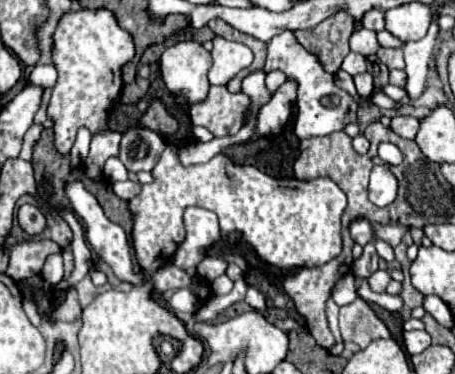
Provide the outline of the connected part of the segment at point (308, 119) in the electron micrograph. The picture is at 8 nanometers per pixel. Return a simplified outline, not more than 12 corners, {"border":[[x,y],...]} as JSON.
{"border":[[290,30],[268,42],[266,72],[298,82],[294,134],[356,122],[356,100],[334,84]]}

